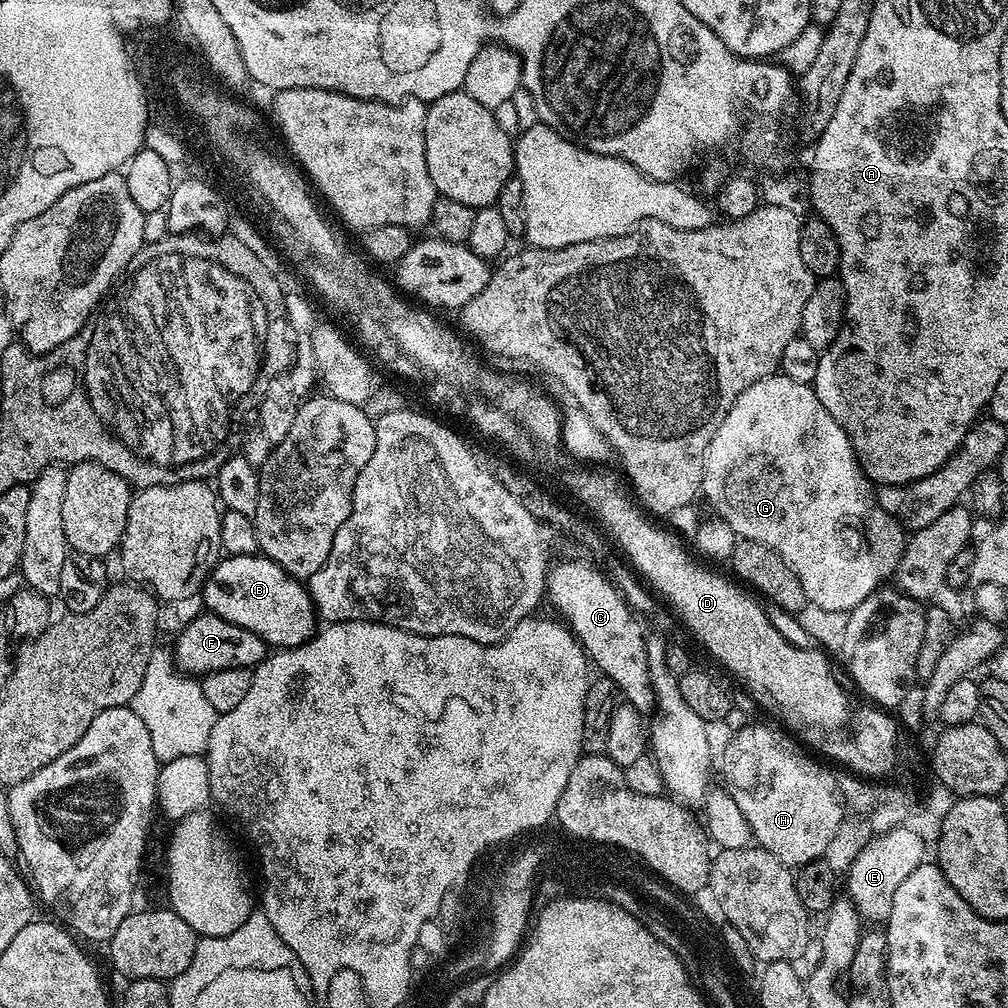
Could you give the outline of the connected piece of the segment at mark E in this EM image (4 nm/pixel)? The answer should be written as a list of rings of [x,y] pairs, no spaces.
[[[906,824],[871,837],[849,861],[847,897],[863,919],[885,923],[893,906],[895,891],[921,864],[925,863],[928,844]]]

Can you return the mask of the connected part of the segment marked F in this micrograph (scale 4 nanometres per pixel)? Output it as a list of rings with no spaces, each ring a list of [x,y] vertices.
[[[211,614],[196,616],[180,632],[174,647],[174,659],[181,672],[193,677],[203,678],[210,672],[227,668],[253,669],[270,654],[269,645],[258,634],[246,630],[242,626],[234,626],[234,622],[226,622],[226,618],[218,618]]]

